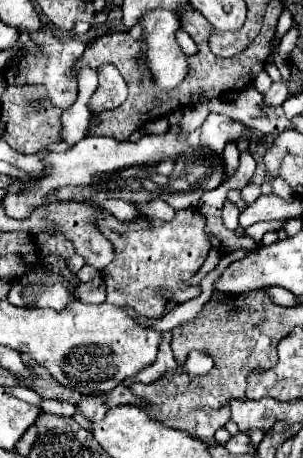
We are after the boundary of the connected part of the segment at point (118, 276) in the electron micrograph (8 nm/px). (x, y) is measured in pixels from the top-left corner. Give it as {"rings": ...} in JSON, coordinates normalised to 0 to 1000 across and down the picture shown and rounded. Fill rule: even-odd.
{"rings":[[[337,456],[310,487],[343,509],[343,517],[376,535],[383,566],[337,592],[363,666],[436,670],[455,688],[521,697],[548,679],[548,653],[521,644],[521,631],[614,627],[627,605],[667,583],[686,561],[693,531],[673,509],[673,474],[647,456],[581,461],[568,483],[475,478],[396,483],[350,456]]]}

